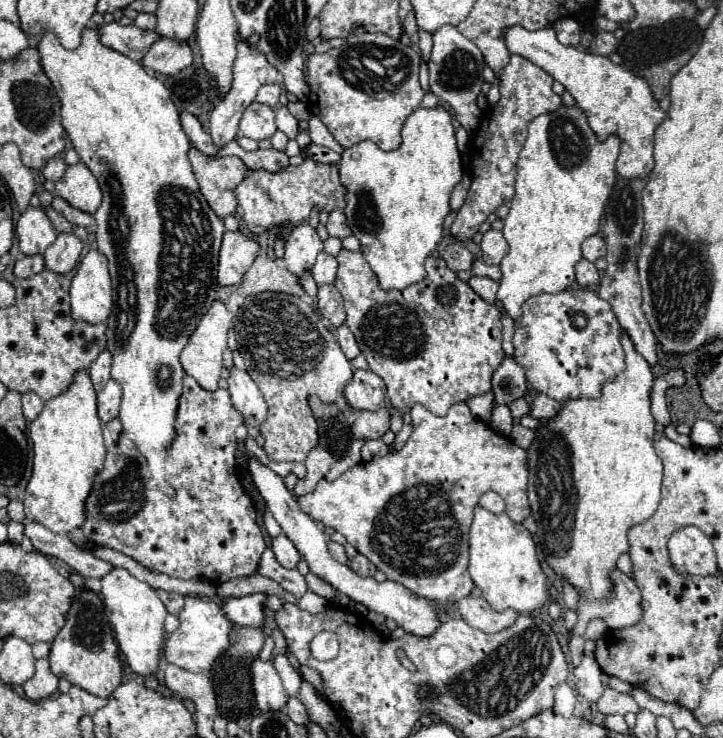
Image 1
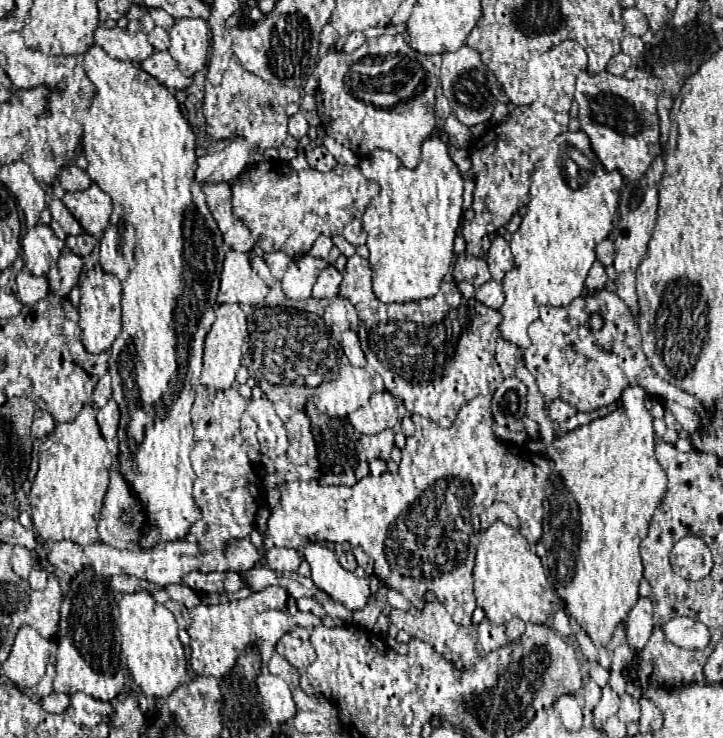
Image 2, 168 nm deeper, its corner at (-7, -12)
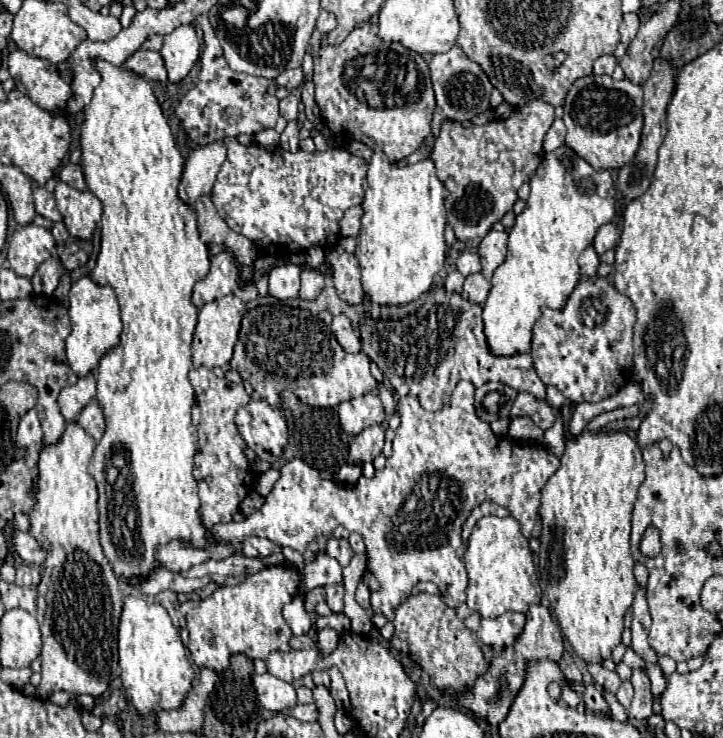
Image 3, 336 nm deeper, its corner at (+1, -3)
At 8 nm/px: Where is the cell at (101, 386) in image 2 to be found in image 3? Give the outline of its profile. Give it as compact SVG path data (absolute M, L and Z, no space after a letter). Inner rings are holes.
M90 373L88 377L78 379L74 385L64 387L58 395L58 407L66 421L76 421L80 411L94 399L96 395L96 377Z

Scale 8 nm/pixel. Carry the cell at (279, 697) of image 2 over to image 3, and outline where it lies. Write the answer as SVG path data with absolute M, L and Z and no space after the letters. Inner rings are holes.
M264 673L264 675L252 675L252 683L256 687L260 705L270 711L284 711L292 709L296 705L296 691L290 683Z

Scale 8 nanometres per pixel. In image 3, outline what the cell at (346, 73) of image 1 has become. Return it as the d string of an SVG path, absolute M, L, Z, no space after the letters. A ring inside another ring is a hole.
M372 21L352 29L342 43L322 47L314 55L316 105L334 135L370 143L396 163L412 155L430 135L436 99L422 55L398 43L382 43L376 33L378 25Z

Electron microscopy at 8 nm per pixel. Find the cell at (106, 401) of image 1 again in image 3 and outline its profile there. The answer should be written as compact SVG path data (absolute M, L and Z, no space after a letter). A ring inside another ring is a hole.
M90 401L90 403L82 409L82 413L80 413L80 417L78 417L78 425L80 425L88 435L92 435L96 441L103 436L105 430L104 415L102 415L102 409L98 407L96 401Z

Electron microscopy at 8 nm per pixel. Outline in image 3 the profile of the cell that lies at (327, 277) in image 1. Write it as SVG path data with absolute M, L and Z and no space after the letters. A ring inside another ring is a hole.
M304 269L300 275L302 287L300 287L300 299L312 301L318 297L318 293L324 289L326 285L326 277L322 273L318 273L316 269Z

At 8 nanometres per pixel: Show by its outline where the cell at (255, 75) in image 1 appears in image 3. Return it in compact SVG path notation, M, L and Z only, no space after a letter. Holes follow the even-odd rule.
M214 141L202 149L196 149L190 153L184 175L180 179L178 197L194 207L196 199L202 195L210 195L216 175L226 159L226 147L220 141Z

